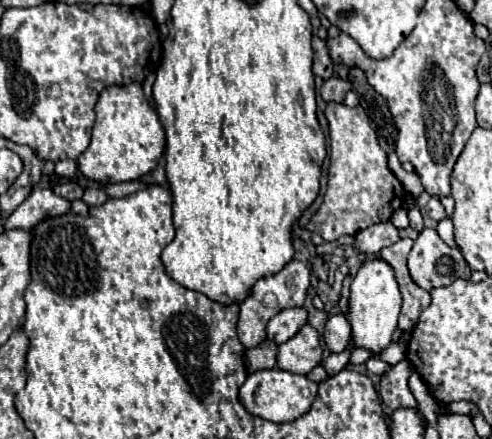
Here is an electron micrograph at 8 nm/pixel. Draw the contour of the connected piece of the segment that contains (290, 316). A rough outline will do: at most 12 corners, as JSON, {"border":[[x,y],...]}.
{"border":[[304,308],[280,310],[266,334],[282,344],[308,322]]}

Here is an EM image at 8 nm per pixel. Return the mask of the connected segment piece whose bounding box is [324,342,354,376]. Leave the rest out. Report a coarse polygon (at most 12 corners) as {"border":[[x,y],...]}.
{"border":[[352,342],[348,350],[330,354],[324,360],[324,370],[334,376],[348,364]]}

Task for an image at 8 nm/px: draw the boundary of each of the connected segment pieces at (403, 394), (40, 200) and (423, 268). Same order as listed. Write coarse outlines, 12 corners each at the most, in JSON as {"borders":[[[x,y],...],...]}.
{"borders":[[[404,358],[380,380],[382,402],[391,410],[410,408]],[[36,186],[8,216],[6,228],[30,230],[70,212],[70,200]],[[434,228],[408,256],[412,280],[448,286],[466,270],[464,256]]]}

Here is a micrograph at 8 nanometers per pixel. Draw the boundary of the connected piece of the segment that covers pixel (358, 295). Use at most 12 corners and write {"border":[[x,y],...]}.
{"border":[[366,260],[346,320],[354,346],[378,356],[398,324],[392,266]]}

